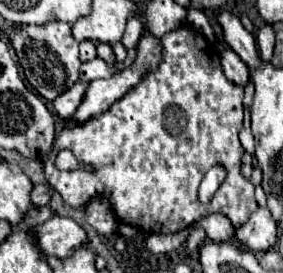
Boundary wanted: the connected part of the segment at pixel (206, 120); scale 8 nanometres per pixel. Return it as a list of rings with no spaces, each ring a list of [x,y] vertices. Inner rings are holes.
[[[187,23],[179,31],[169,31],[163,35],[161,43],[163,61],[157,71],[145,75],[139,87],[129,91],[99,117],[85,121],[75,131],[61,131],[57,135],[53,149],[45,161],[45,177],[71,207],[85,211],[87,205],[97,195],[101,195],[109,201],[119,223],[133,225],[147,235],[177,233],[213,213],[225,215],[233,227],[241,227],[259,207],[253,195],[253,183],[241,175],[241,157],[245,153],[239,143],[239,131],[243,127],[243,87],[231,83],[225,77],[217,49]],[[63,149],[69,149],[75,155],[79,169],[61,171],[55,167],[57,153]],[[215,165],[225,167],[227,177],[211,201],[201,203],[197,195],[201,179]]]

